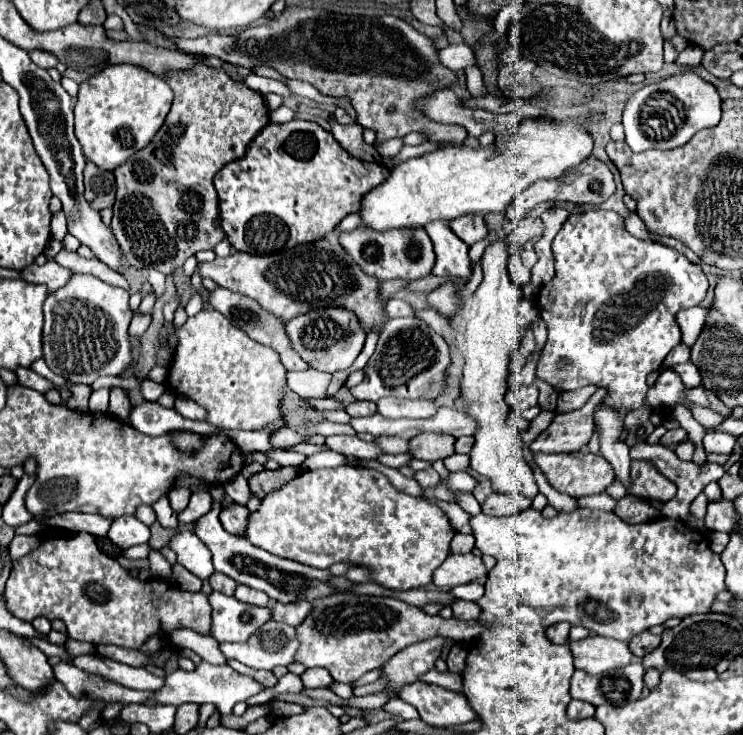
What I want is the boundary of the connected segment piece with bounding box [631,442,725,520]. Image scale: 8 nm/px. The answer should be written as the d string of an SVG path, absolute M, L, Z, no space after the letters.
M639 442L631 448L631 460L647 460L649 464L653 464L653 468L657 468L665 478L669 478L671 482L677 484L679 492L673 500L665 502L663 508L661 508L661 514L667 516L667 518L679 518L679 520L687 520L689 516L689 504L703 492L703 488L709 484L709 482L717 482L725 470L721 464L713 464L713 462L705 462L705 464L695 464L695 462L683 462L677 458L677 454L667 448L667 446L661 446L661 444L647 444L647 442Z

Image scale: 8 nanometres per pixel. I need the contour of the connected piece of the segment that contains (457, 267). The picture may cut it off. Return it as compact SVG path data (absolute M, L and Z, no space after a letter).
M435 220L435 224L427 224L427 234L433 240L437 262L433 266L433 274L437 276L459 276L469 278L471 276L471 264L467 250L469 246L451 232L449 222Z

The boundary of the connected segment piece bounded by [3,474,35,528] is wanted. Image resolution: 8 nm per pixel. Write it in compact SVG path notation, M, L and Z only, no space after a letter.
M25 474L25 476L19 480L13 496L11 496L9 502L3 506L3 522L5 522L5 524L9 524L9 526L13 526L13 528L19 528L19 526L27 524L27 522L33 518L33 516L27 512L25 500L23 500L23 498L25 498L25 492L31 488L33 482L35 482L35 476L29 476L29 474Z

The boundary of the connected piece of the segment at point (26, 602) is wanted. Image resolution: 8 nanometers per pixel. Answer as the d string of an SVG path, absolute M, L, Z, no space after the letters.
M79 532L69 538L45 540L37 550L17 560L5 586L5 606L13 616L25 622L31 622L37 616L45 616L49 620L61 618L67 624L69 638L91 644L115 644L131 650L139 650L143 642L153 634L165 636L181 626L193 628L199 634L207 634L211 624L211 606L207 602L207 596L203 592L193 594L171 585L171 582L160 578L141 581L131 576L119 566L115 558L105 556L97 548L91 534Z

